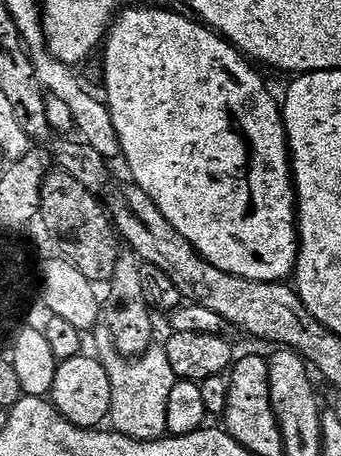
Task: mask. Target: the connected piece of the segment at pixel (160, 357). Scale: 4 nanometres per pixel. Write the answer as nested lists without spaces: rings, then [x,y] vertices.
[[[97,328],[95,335],[95,356],[106,367],[106,375],[110,375],[112,406],[108,415],[111,428],[130,439],[160,440],[168,433],[166,403],[170,400],[170,391],[174,391],[174,383],[177,381],[164,347],[148,348],[138,357],[124,357],[116,349],[106,328]]]

